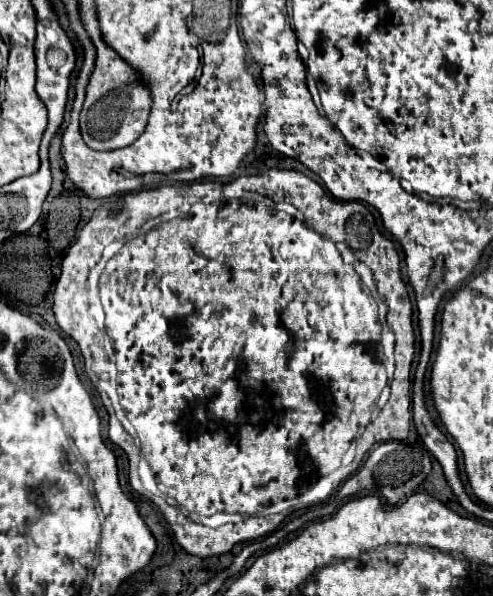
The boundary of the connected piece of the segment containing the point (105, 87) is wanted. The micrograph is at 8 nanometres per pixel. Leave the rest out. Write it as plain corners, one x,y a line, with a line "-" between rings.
101,31
91,40
97,52
95,68
89,76
89,86
83,102
83,110
79,116
79,128
83,130
85,142
93,150
117,150
133,144
141,130
145,130
145,122
149,118
149,92
141,82
133,82
133,74
129,74
129,66
105,46

